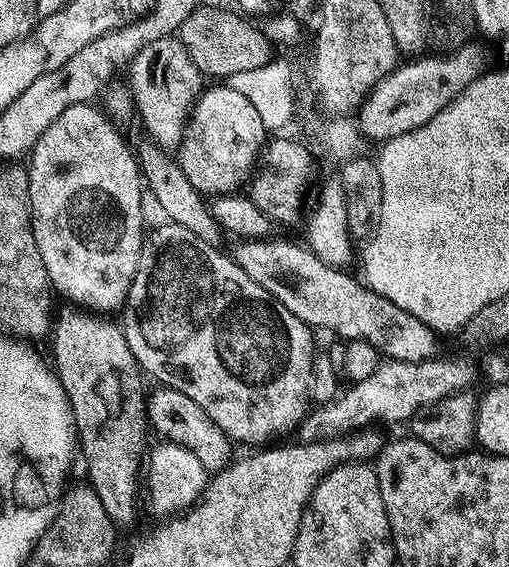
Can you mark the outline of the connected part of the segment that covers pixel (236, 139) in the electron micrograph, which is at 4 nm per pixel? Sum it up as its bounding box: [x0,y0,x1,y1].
[176,84,267,195]

